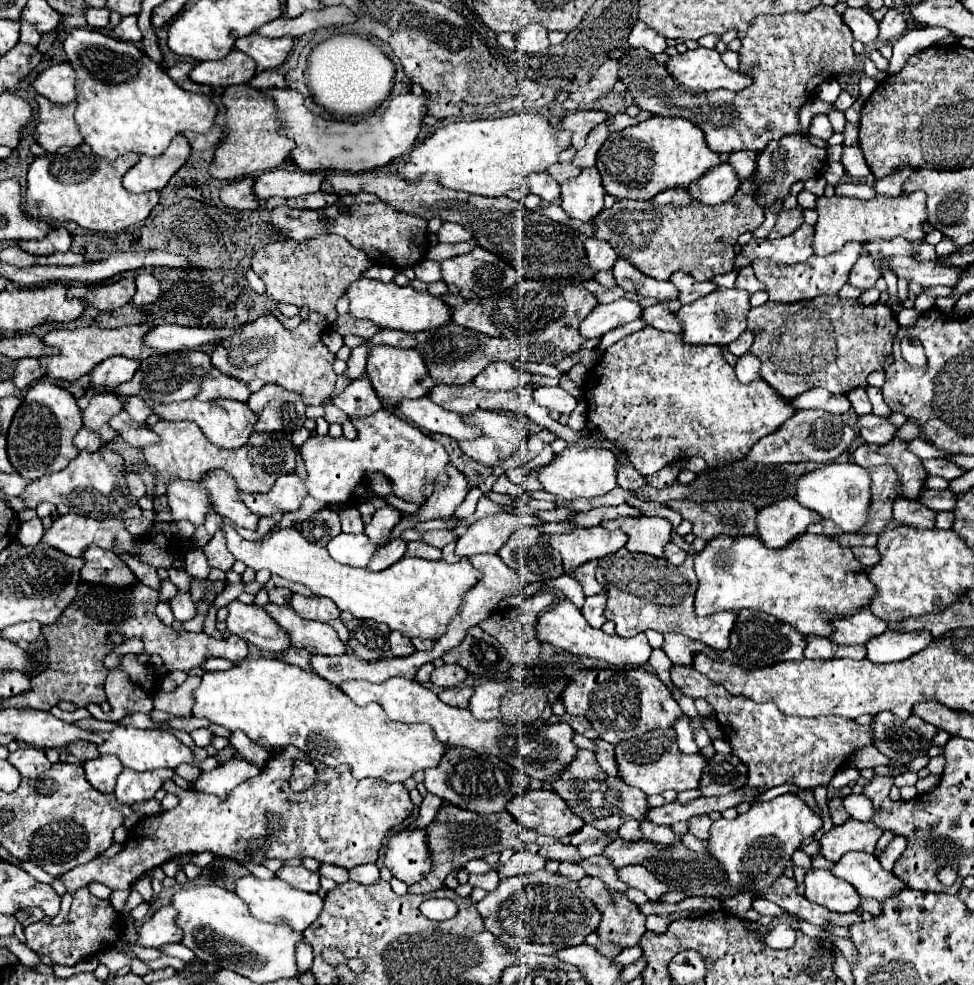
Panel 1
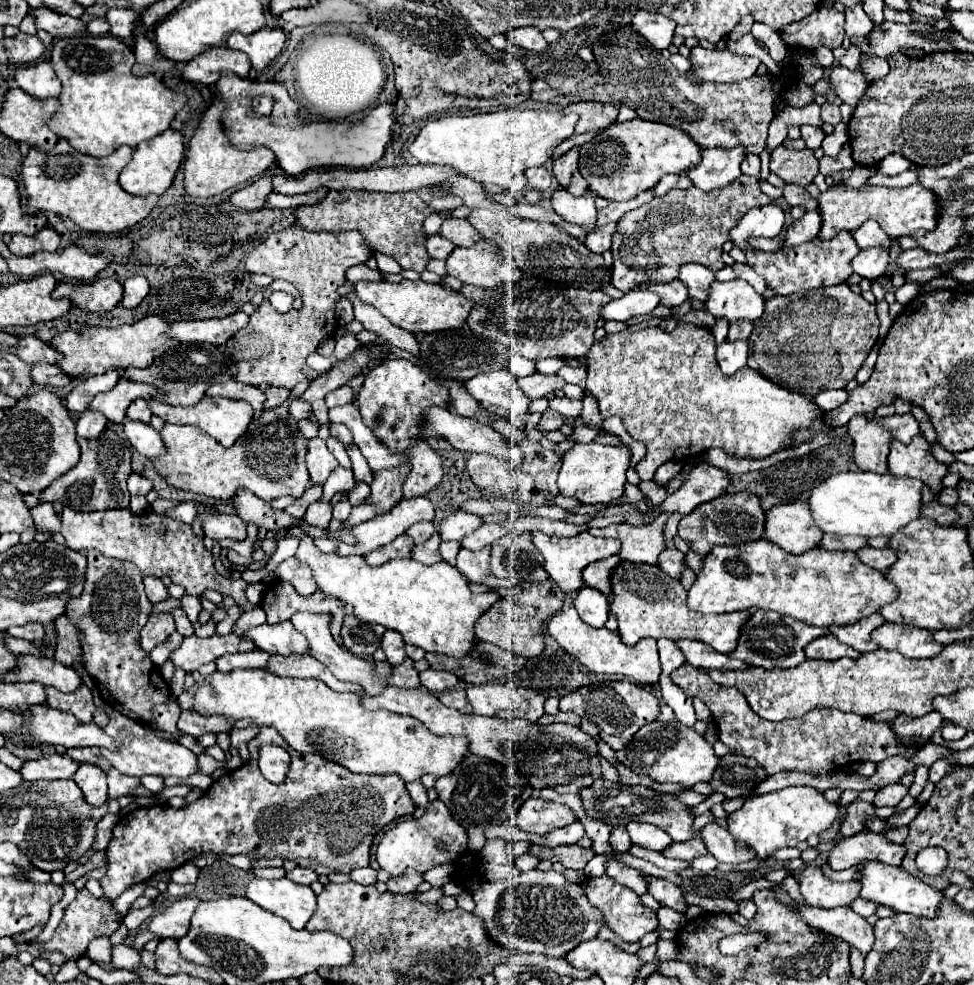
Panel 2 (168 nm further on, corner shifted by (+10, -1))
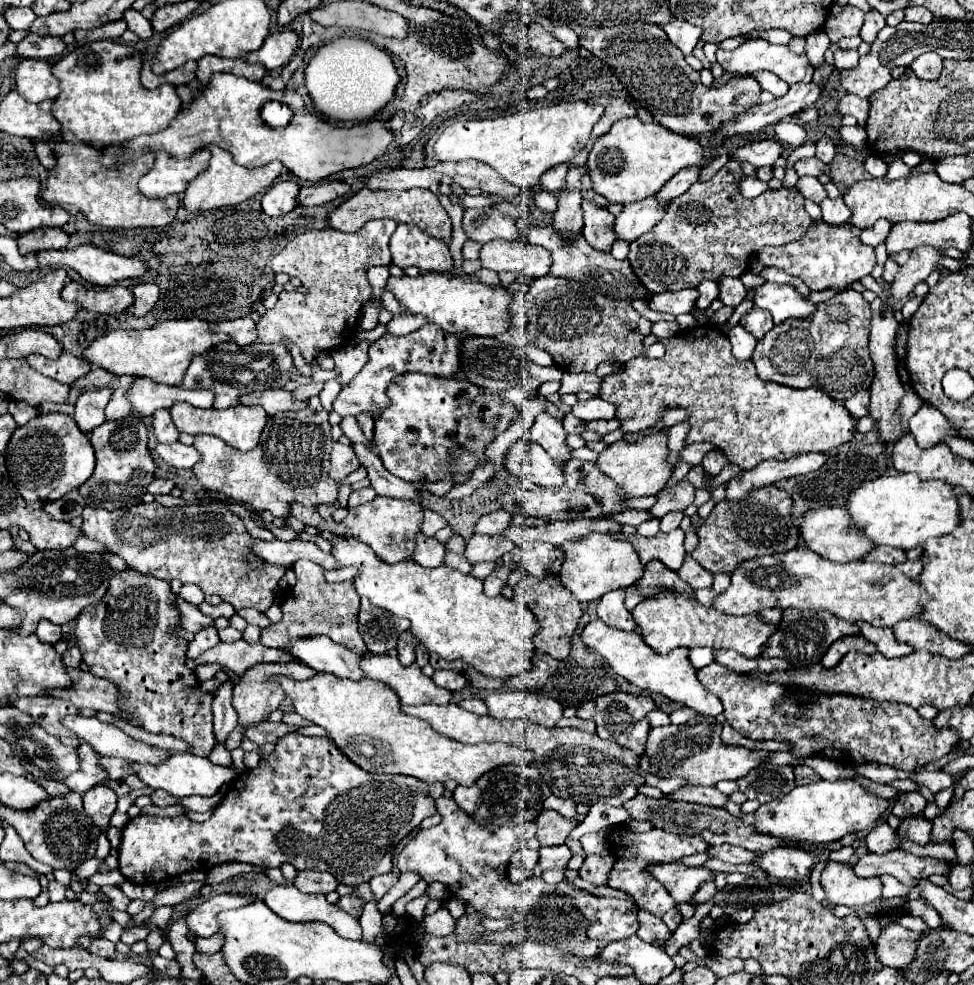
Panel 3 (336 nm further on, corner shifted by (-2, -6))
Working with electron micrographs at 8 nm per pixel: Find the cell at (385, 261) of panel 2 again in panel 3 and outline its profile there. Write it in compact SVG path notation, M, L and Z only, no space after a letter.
M398 225L390 239L392 263L400 269L418 267L422 271L450 271L454 259L450 251L440 243L440 239L432 239L424 235L418 227Z

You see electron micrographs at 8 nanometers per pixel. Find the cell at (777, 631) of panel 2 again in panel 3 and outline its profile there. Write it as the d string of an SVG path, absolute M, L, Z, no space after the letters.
M784 609L778 629L768 637L768 643L762 647L760 657L786 659L792 665L792 669L814 667L820 663L820 659L824 657L824 651L830 647L832 641L838 641L846 635L856 635L856 633L860 633L856 623L844 623L842 619L836 619L834 615L828 615L824 611L812 613L812 611Z

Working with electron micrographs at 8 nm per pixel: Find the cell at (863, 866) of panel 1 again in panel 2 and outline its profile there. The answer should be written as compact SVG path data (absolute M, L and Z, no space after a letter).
M864 862L862 864L862 878L858 878L862 884L860 896L866 900L874 900L878 904L886 904L894 908L896 912L908 912L922 918L936 918L936 910L940 908L940 902L944 900L944 894L936 888L930 888L920 878L904 872L900 866L888 866L882 862Z

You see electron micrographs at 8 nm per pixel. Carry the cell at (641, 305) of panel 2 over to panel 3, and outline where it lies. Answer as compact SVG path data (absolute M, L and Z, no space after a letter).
M682 289L676 293L658 293L652 295L648 301L648 307L652 311L664 311L670 315L682 315L690 313L696 301L696 289Z

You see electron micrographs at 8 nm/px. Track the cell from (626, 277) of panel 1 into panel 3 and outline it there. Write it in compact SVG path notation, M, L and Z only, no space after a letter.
M702 281L698 287L696 287L696 291L698 291L698 299L696 299L696 307L700 307L700 309L706 309L706 307L710 307L710 303L716 299L716 281Z

